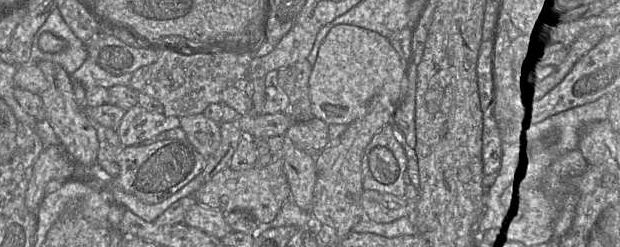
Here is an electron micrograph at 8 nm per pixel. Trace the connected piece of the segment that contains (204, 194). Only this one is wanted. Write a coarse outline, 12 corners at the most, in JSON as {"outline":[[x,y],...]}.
{"outline":[[283,136],[266,140],[265,167],[225,168],[194,194],[223,214],[246,211],[260,225],[291,198]]}

